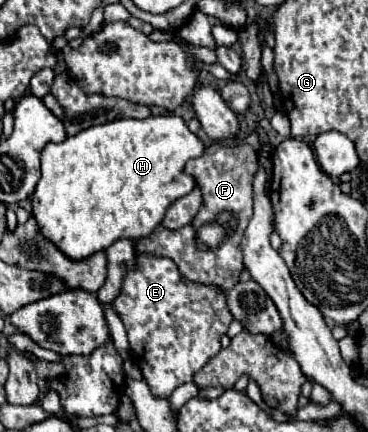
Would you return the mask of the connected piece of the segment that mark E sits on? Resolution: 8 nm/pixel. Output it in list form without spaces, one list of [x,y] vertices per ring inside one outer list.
[[[136,253],[136,269],[126,273],[122,291],[112,305],[126,327],[132,359],[138,363],[146,383],[158,397],[168,397],[178,385],[190,383],[194,373],[198,373],[214,355],[220,353],[220,337],[226,335],[228,325],[234,319],[226,305],[226,293],[220,287],[184,281],[178,265],[170,257],[156,257],[148,253]]]

